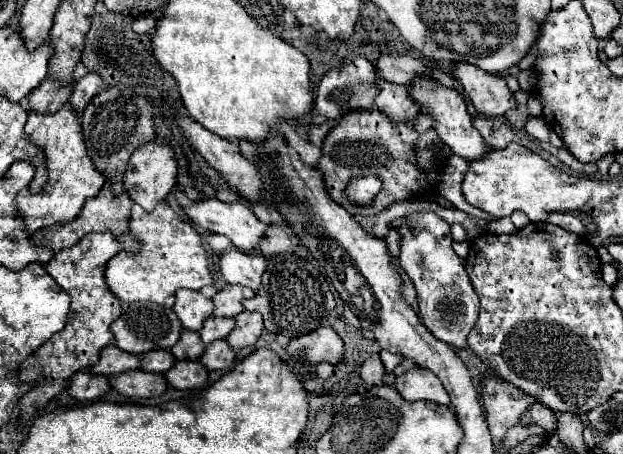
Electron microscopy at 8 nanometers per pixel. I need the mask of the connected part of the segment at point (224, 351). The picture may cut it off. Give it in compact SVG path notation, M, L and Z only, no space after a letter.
M220 340L220 342L212 342L212 346L206 346L200 362L208 370L228 370L232 366L234 358L236 358L236 354L228 346L228 342L226 340Z

